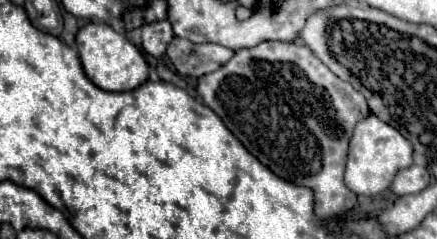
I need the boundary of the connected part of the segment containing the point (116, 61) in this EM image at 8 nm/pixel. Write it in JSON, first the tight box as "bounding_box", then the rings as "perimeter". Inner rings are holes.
{"bounding_box":[77,23,149,91],"perimeter":[[[87,23],[77,31],[77,49],[85,75],[105,91],[131,91],[147,81],[149,67],[141,51],[107,23]]]}

